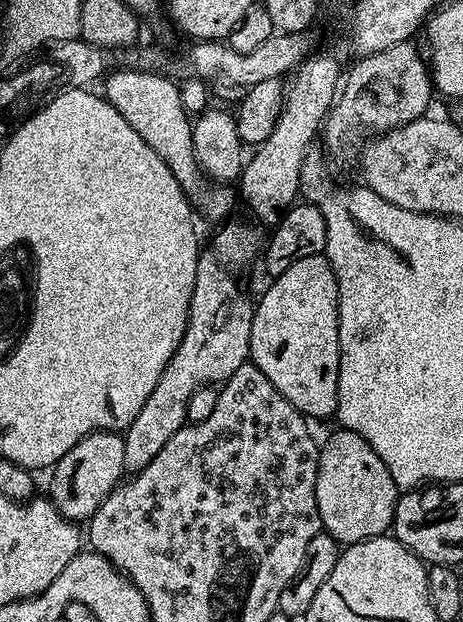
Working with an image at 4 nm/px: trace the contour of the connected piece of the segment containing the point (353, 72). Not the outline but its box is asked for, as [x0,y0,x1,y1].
[323,41,435,159]

